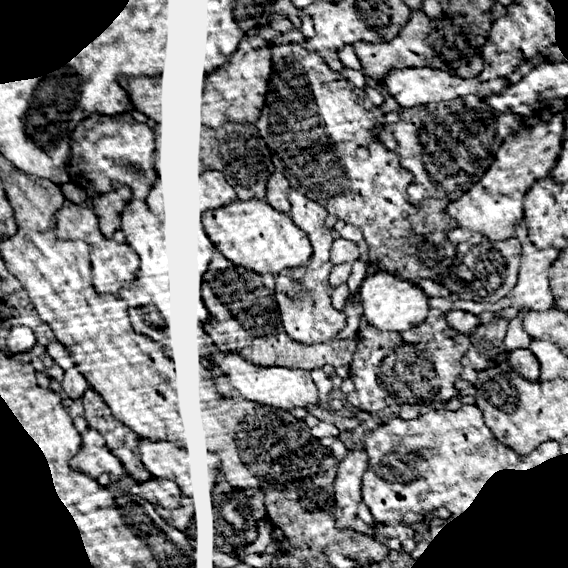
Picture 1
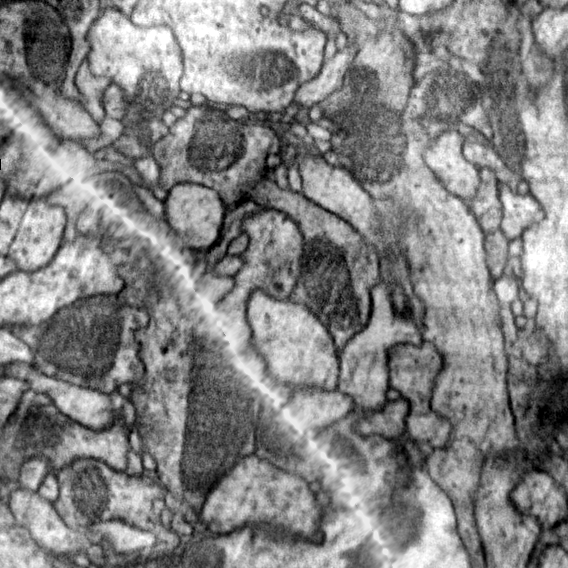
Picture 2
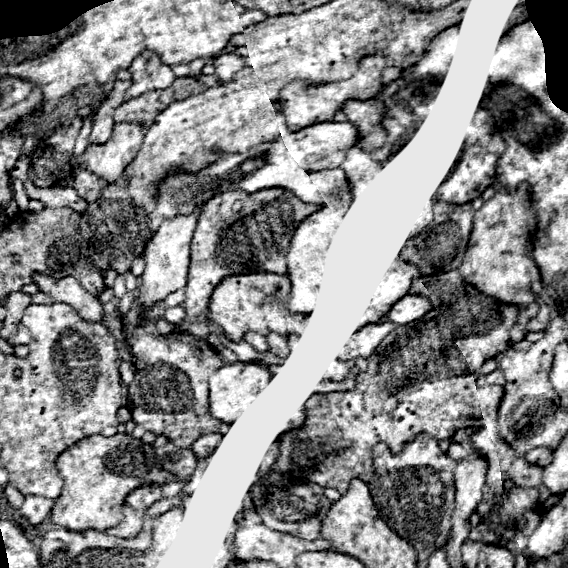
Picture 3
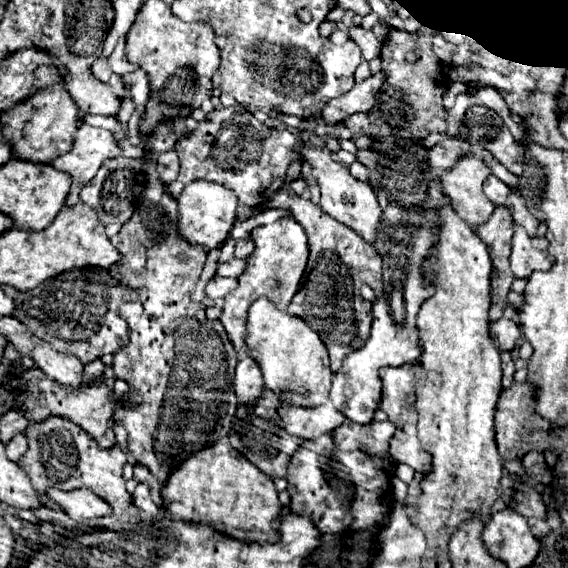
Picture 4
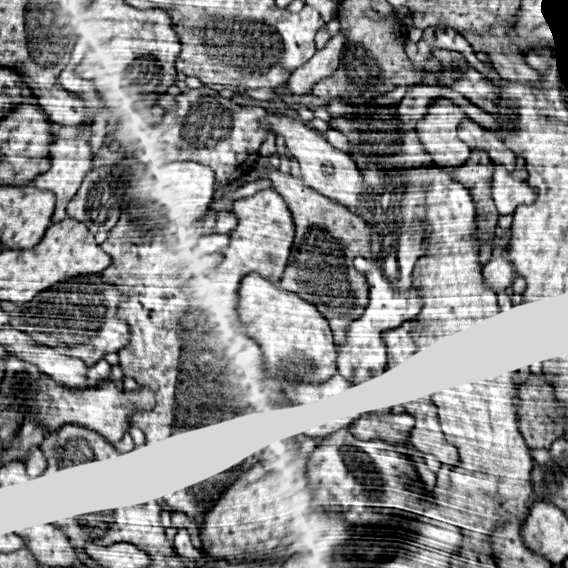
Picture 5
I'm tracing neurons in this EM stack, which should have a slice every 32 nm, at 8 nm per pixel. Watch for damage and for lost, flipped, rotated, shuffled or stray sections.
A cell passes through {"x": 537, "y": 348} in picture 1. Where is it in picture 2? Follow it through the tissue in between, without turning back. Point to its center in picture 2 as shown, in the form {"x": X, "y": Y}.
{"x": 91, "y": 87}

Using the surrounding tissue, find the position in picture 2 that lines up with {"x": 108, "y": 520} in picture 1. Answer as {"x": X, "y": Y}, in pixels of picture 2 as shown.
{"x": 536, "y": 148}

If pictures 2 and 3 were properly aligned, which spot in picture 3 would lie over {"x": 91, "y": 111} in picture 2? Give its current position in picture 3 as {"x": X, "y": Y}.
{"x": 158, "y": 514}

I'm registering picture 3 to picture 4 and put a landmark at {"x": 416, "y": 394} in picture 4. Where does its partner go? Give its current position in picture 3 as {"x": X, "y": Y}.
{"x": 308, "y": 92}

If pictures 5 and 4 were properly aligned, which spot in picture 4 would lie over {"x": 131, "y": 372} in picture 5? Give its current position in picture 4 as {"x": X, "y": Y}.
{"x": 123, "y": 373}

